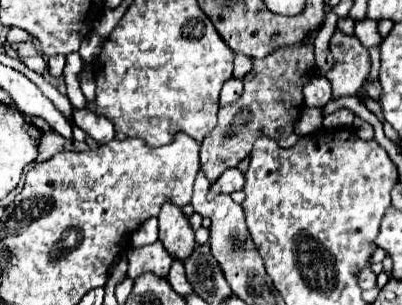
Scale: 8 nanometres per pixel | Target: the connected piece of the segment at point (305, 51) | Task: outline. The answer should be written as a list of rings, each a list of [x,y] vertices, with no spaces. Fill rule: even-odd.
[[[299,42],[291,48],[277,48],[271,56],[251,58],[253,70],[243,76],[243,94],[219,108],[217,126],[201,144],[201,170],[209,180],[217,180],[227,168],[235,168],[249,156],[259,136],[283,140],[293,134],[293,126],[303,110],[303,84],[311,80],[315,70],[313,44]]]

